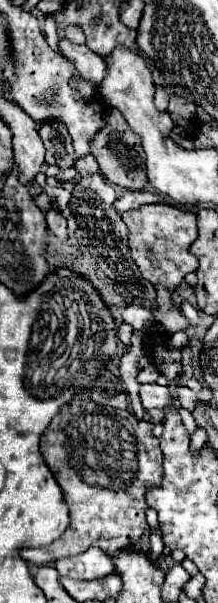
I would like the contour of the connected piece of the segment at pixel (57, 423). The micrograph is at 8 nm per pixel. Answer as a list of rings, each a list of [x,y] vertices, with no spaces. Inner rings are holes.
[[[86,395],[72,399],[52,419],[52,423],[40,437],[40,449],[54,477],[58,479],[58,485],[62,487],[64,499],[70,509],[70,525],[66,533],[52,545],[22,549],[20,557],[24,557],[24,561],[36,567],[44,567],[62,557],[76,557],[90,547],[100,547],[108,557],[116,557],[118,553],[128,551],[140,543],[146,529],[150,529],[150,525],[146,523],[146,491],[162,485],[162,451],[158,447],[158,437],[152,435],[152,427],[154,423],[140,421],[126,409],[98,405]]]

